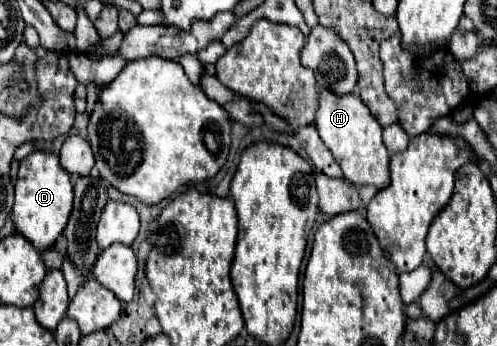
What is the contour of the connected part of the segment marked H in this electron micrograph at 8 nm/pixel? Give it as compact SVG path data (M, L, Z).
M329 90L321 92L319 112L317 112L317 130L325 146L331 150L335 162L341 166L345 178L359 184L373 184L377 190L383 190L389 180L389 152L381 140L383 128L371 116L369 108L359 96L335 96Z

